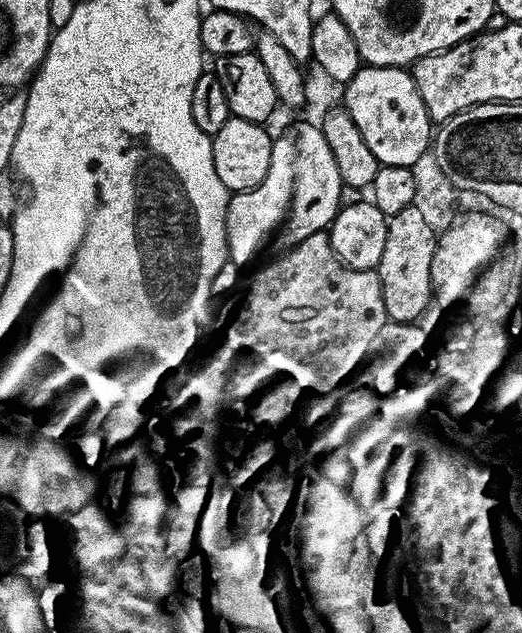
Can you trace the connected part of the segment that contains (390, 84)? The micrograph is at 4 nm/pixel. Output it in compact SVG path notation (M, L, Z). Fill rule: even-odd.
M363 65L342 91L342 106L353 117L361 137L365 137L365 145L373 149L373 157L380 165L410 168L417 157L428 154L433 143L433 124L410 70Z

